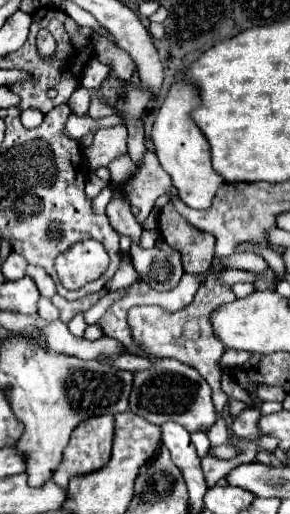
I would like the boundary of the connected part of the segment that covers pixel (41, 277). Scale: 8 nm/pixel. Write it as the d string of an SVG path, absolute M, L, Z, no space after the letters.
M30 265L30 277L36 281L38 291L40 291L40 295L42 295L42 297L52 299L52 297L56 295L54 281L50 279L50 275L46 275L46 271L42 271L42 267L34 267L34 265Z

